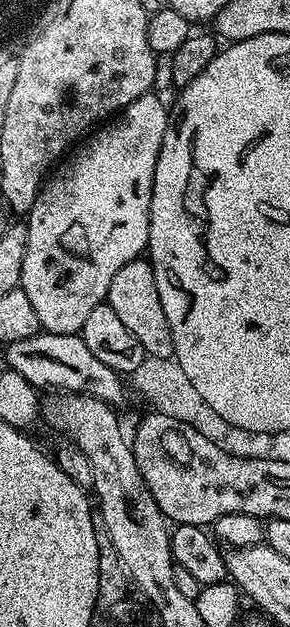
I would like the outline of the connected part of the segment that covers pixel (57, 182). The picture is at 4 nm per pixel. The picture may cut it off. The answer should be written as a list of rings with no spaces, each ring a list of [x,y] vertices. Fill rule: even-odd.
[[[150,93],[136,99],[112,121],[94,130],[72,152],[73,160],[66,167],[58,166],[37,193],[27,216],[29,236],[19,287],[27,293],[27,301],[31,301],[31,309],[35,311],[42,332],[51,335],[81,332],[83,321],[91,317],[91,311],[106,302],[115,273],[138,258],[149,246],[149,210],[155,165],[171,118],[167,107],[155,96]]]

